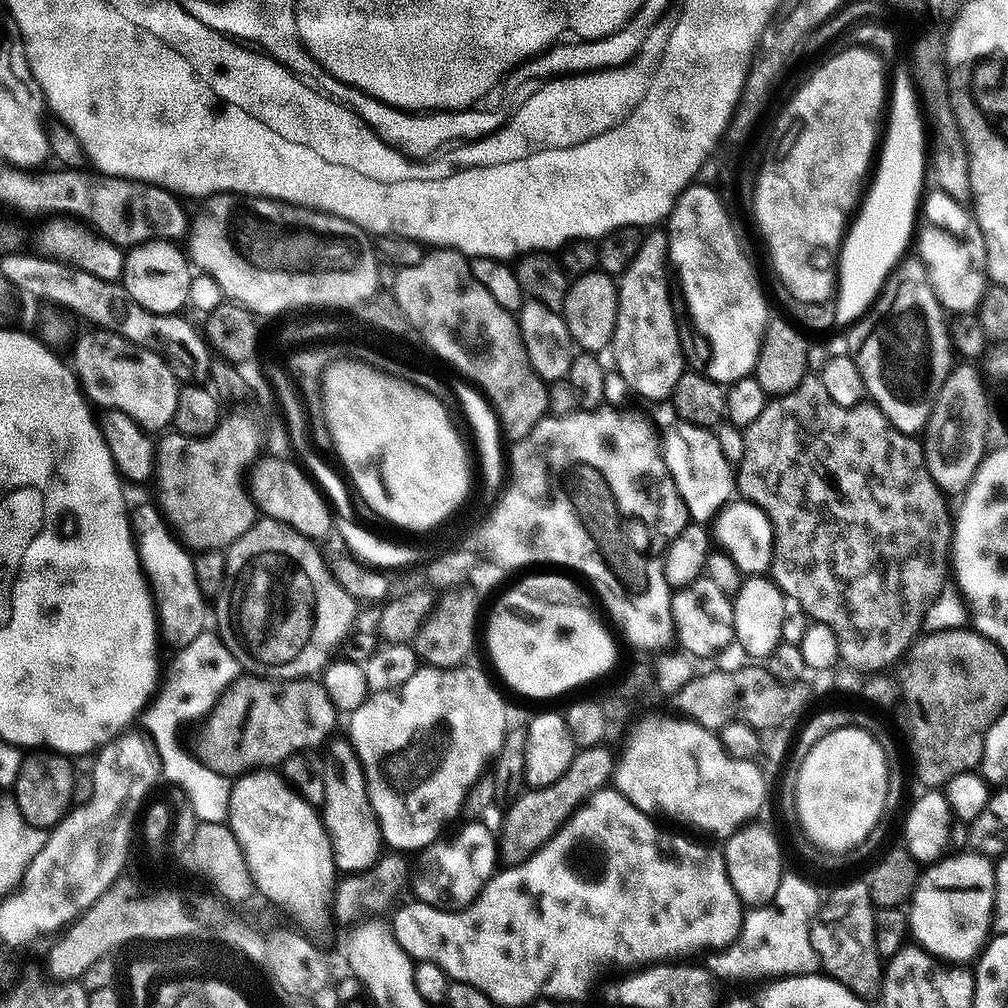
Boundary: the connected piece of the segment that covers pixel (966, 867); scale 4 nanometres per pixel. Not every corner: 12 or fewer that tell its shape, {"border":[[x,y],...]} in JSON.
{"border":[[971,850],[919,873],[911,939],[975,961],[992,932],[993,861]]}

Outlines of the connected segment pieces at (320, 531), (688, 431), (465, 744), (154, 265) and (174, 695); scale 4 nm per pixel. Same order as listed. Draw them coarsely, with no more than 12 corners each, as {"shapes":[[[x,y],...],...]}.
{"shapes":[[[257,459],[248,495],[267,519],[309,538],[334,528],[312,476],[291,459]],[[713,429],[662,432],[666,470],[696,522],[737,495]],[[482,669],[347,717],[383,843],[435,844],[504,746]],[[171,240],[124,252],[123,286],[154,314],[179,313],[194,268]],[[219,633],[177,649],[142,714],[168,783],[199,721],[241,675]]]}

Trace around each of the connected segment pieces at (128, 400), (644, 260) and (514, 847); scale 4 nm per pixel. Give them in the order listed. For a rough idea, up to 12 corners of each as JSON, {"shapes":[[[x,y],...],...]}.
{"shapes":[[[92,330],[74,371],[93,405],[149,434],[181,385],[161,353]],[[668,233],[618,278],[611,363],[667,401],[686,370],[668,293]],[[607,747],[582,748],[550,786],[503,809],[498,860],[526,862],[612,779]]]}

